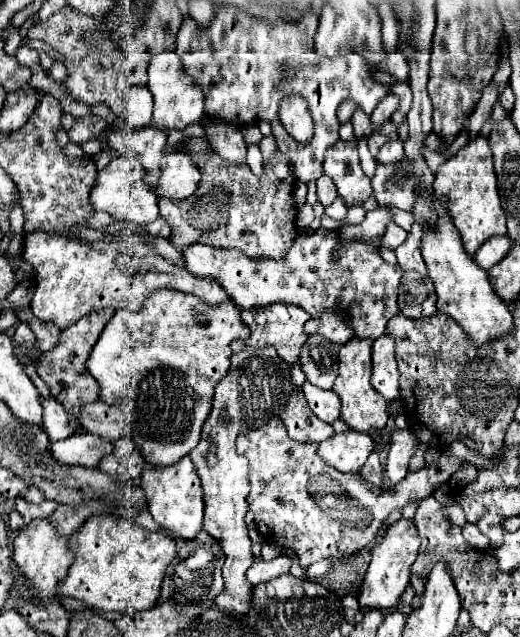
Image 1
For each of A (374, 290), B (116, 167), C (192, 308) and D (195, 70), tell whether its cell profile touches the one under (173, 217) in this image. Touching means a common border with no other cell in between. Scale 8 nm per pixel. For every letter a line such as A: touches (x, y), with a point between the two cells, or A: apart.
A: touches (242, 251)
B: touches (158, 207)
C: apart
D: touches (292, 167)

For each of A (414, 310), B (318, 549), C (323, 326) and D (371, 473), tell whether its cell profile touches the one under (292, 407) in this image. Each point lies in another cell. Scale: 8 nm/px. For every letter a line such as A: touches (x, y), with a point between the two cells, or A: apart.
A: apart
B: touches (293, 438)
C: apart
D: apart

